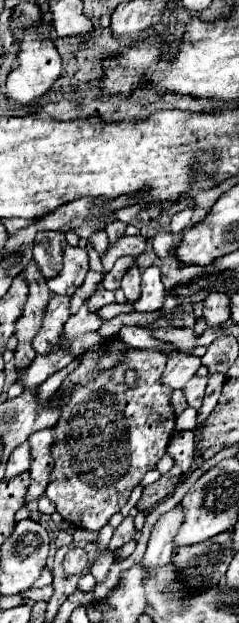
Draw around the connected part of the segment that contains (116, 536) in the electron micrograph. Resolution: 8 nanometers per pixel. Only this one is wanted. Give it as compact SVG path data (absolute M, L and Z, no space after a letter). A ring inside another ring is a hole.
M125 517L125 521L115 529L115 533L113 533L113 539L111 539L111 543L109 543L109 551L115 551L115 549L119 549L121 545L125 545L127 541L131 541L131 539L135 539L137 535L135 535L135 529L133 529L133 521L129 521L129 517Z

